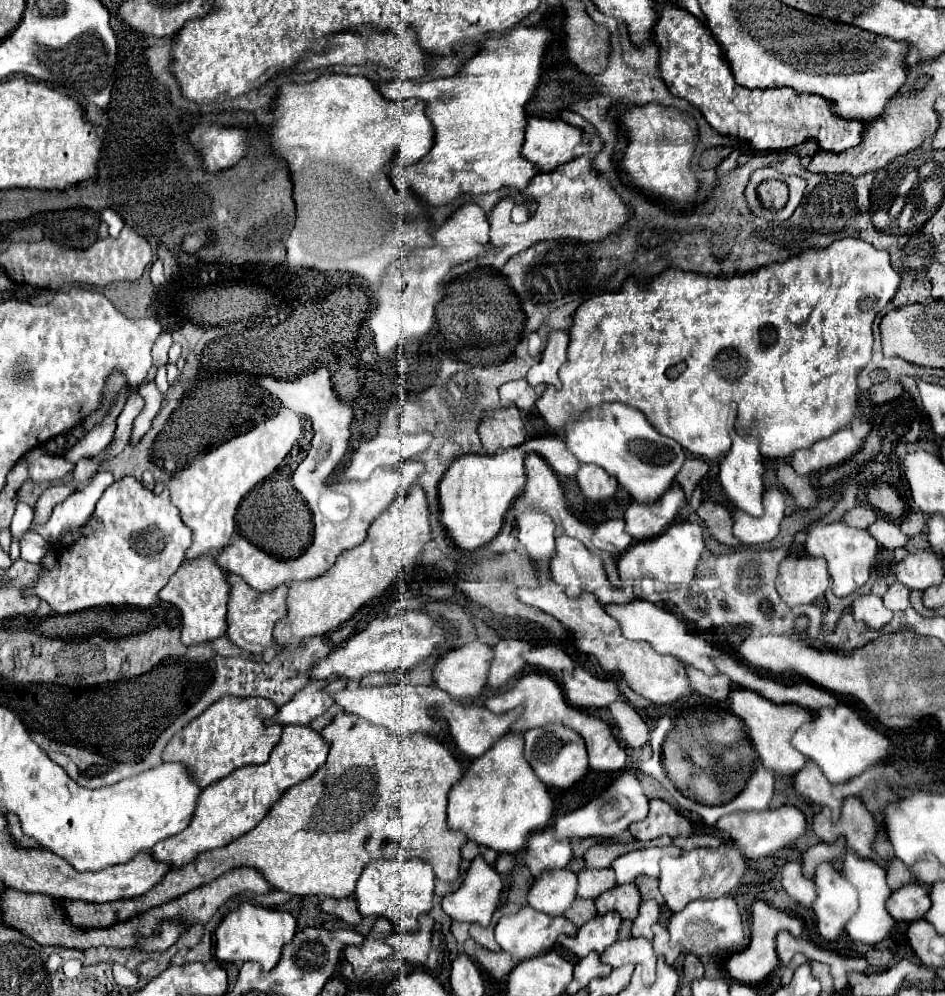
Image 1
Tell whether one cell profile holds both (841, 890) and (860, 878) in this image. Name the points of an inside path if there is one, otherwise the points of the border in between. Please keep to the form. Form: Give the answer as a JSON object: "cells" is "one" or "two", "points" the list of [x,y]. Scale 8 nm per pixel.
{"cells":"two","points":[[841,872],[843,873],[843,876],[857,889],[859,895],[858,912],[850,919],[850,921],[846,923],[845,935]]}

